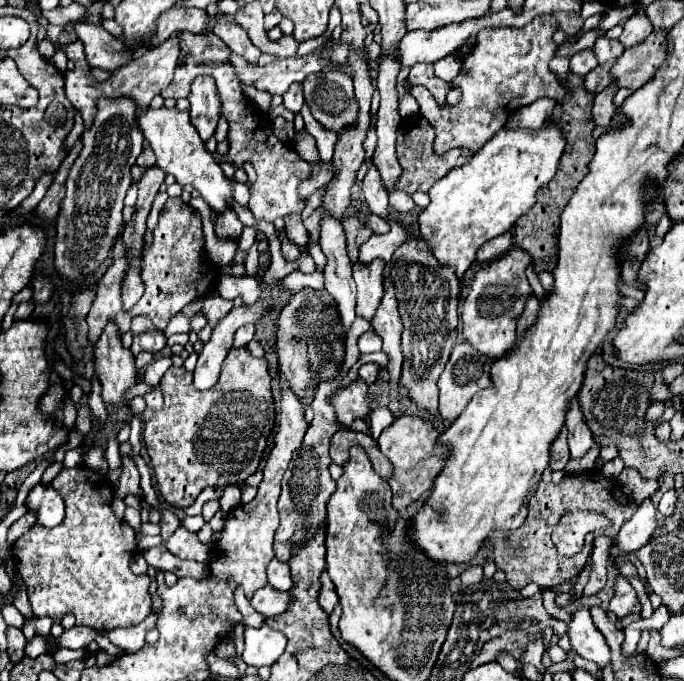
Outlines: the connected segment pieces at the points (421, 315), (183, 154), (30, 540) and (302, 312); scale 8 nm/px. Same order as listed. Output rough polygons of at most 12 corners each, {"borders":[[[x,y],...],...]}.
{"borders":[[[423,239],[391,259],[403,319],[399,385],[437,413],[461,285]],[[187,111],[137,113],[155,167],[191,185],[215,215],[233,177],[207,153]],[[89,467],[53,479],[65,519],[13,543],[35,617],[99,633],[151,613],[137,537]],[[297,291],[277,319],[279,371],[303,405],[343,361],[325,291]]]}

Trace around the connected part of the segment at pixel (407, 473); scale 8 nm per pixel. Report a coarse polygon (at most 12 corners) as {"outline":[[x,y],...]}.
{"outline":[[403,415],[377,439],[403,513],[441,471],[433,423]]}

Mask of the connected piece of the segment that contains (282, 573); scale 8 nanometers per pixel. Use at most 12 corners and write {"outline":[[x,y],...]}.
{"outline":[[273,559],[267,567],[269,585],[287,591],[293,585],[289,565]]}

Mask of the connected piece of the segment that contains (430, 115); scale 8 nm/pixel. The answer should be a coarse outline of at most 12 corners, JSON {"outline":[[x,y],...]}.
{"outline":[[553,15],[483,29],[439,107],[411,87],[435,153],[477,151],[511,111],[563,99]]}

